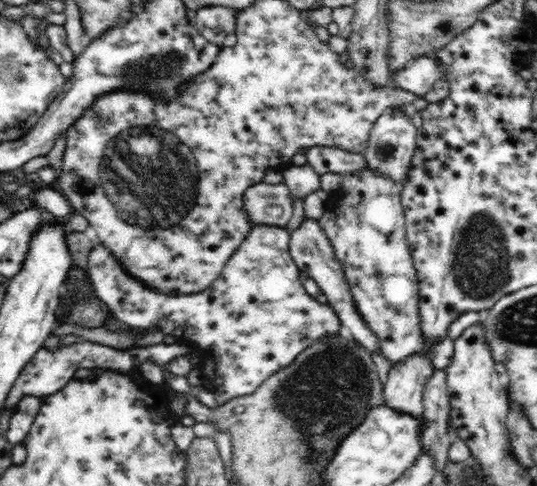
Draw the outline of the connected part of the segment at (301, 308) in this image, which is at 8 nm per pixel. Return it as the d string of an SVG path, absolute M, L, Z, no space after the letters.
M254 226L240 248L228 259L221 275L207 289L194 294L168 295L146 287L132 277L102 243L94 245L89 252L88 278L97 297L108 305L116 319L131 328L160 330L164 335L174 336L178 345L194 346L200 357L201 385L212 391L217 406L222 406L232 398L256 392L266 379L293 364L298 354L310 348L316 340L345 333L336 311L306 292L300 279L301 270L289 253L290 237L284 227Z

